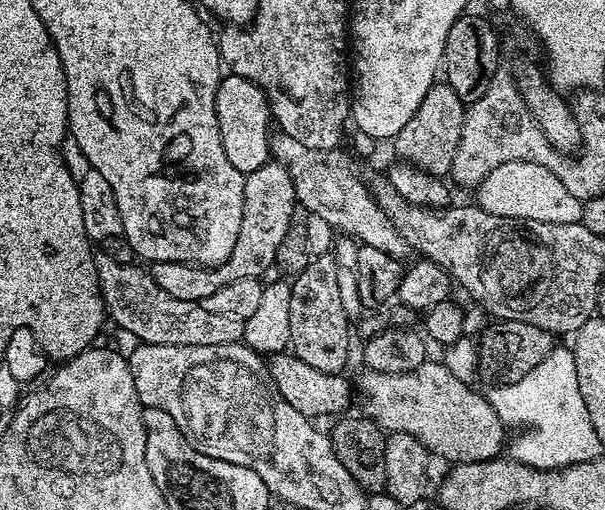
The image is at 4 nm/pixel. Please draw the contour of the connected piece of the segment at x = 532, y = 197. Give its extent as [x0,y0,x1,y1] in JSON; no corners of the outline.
[476,161,583,223]

